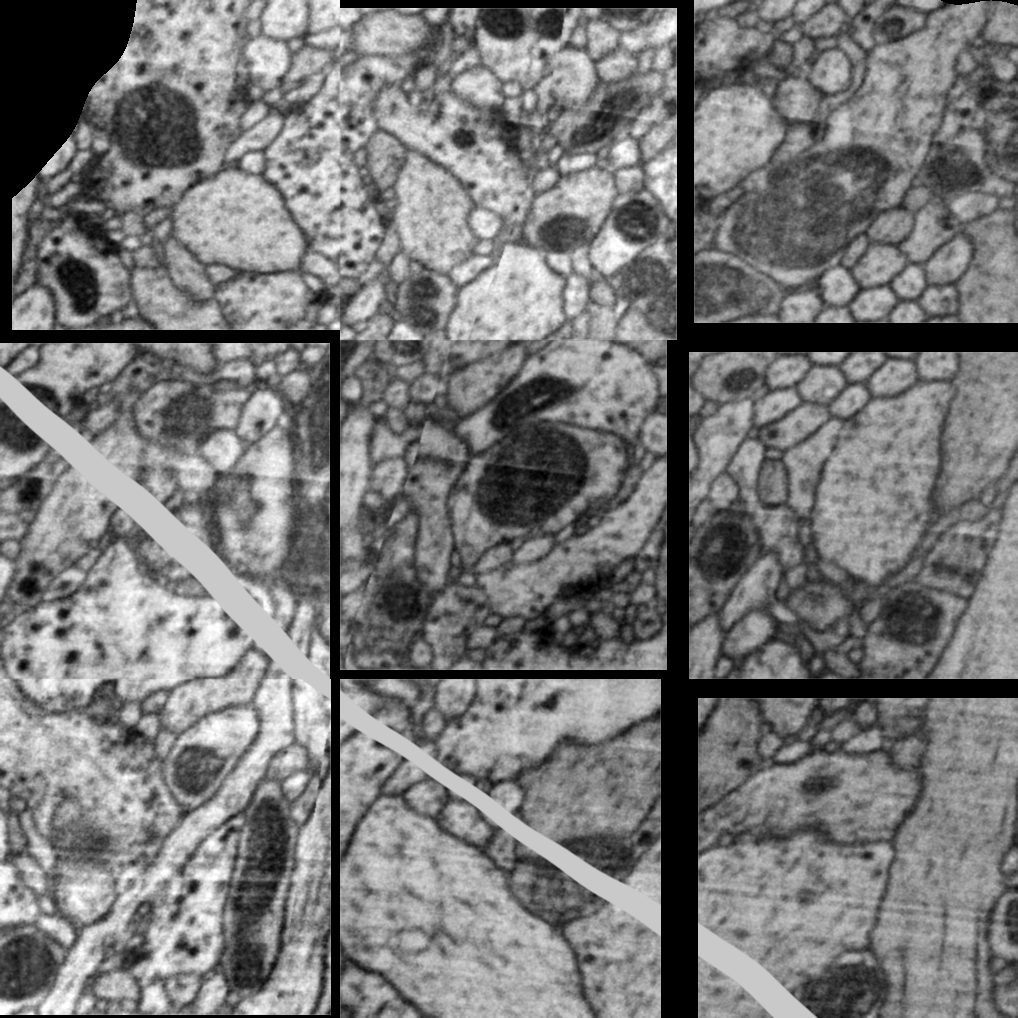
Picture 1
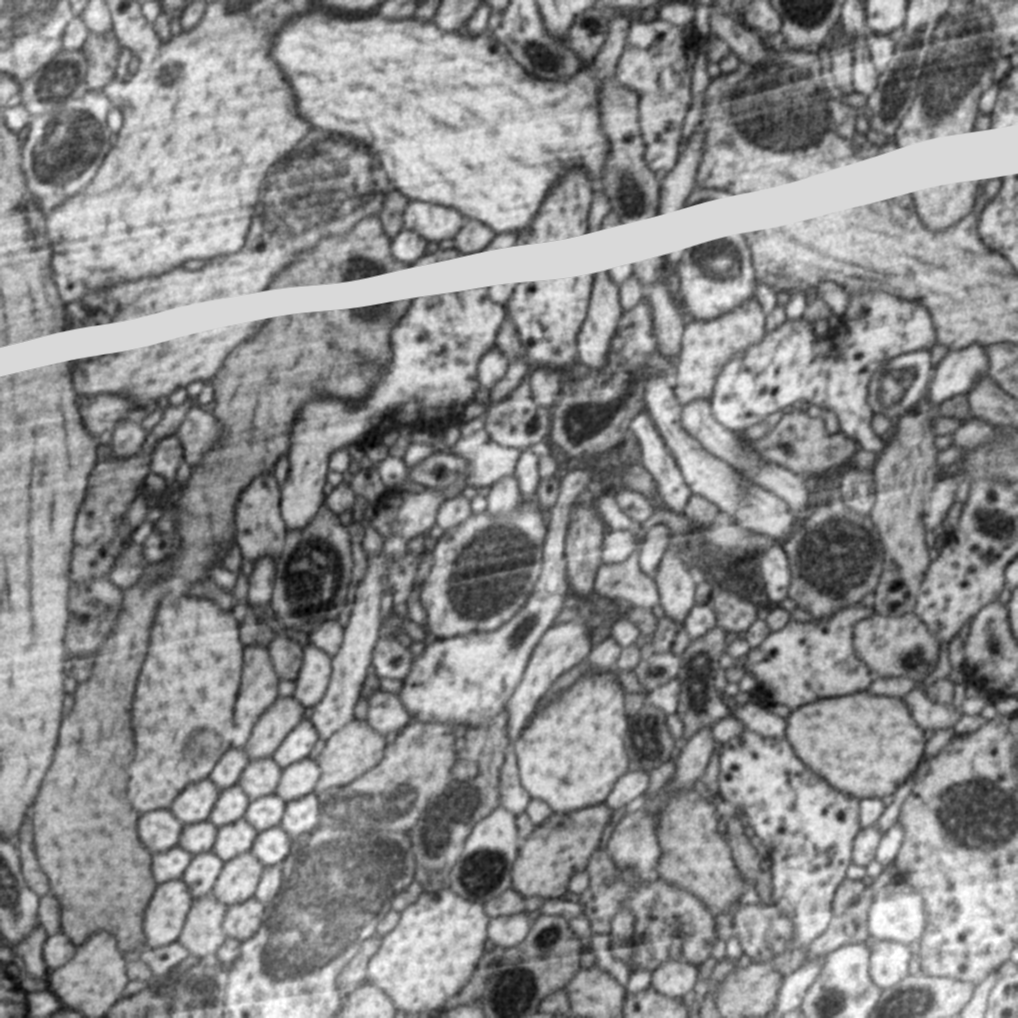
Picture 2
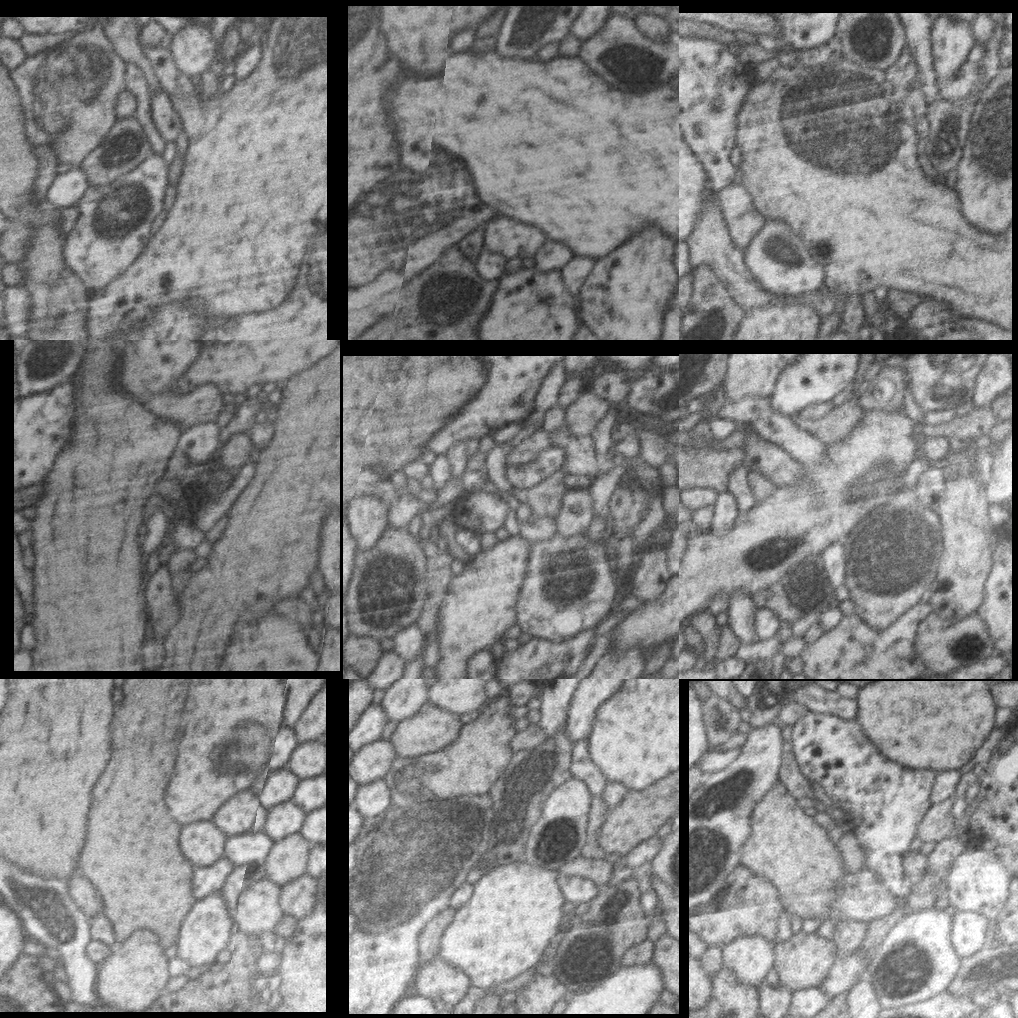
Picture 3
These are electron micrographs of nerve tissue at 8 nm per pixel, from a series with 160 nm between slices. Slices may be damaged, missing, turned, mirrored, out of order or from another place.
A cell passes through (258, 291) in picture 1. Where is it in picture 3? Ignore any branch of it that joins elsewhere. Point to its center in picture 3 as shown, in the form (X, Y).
(853, 657)

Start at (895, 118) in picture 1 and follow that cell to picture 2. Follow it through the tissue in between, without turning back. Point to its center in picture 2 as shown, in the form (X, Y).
(282, 990)

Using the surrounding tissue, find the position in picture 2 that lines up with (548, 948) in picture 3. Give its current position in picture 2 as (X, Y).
(474, 984)

